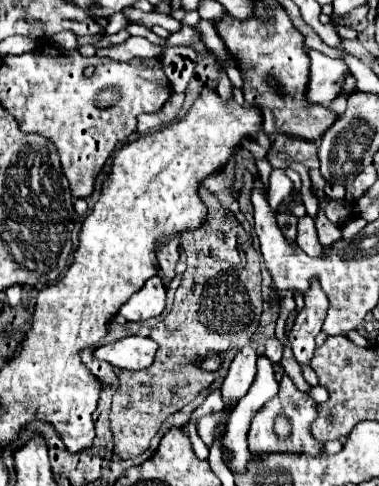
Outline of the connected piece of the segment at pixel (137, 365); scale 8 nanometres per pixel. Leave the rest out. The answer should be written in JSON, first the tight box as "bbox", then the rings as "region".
{"bbox":[94,337,158,369],"region":[[[124,337],[94,349],[94,359],[108,361],[118,369],[144,369],[152,363],[158,345],[150,337]]]}

